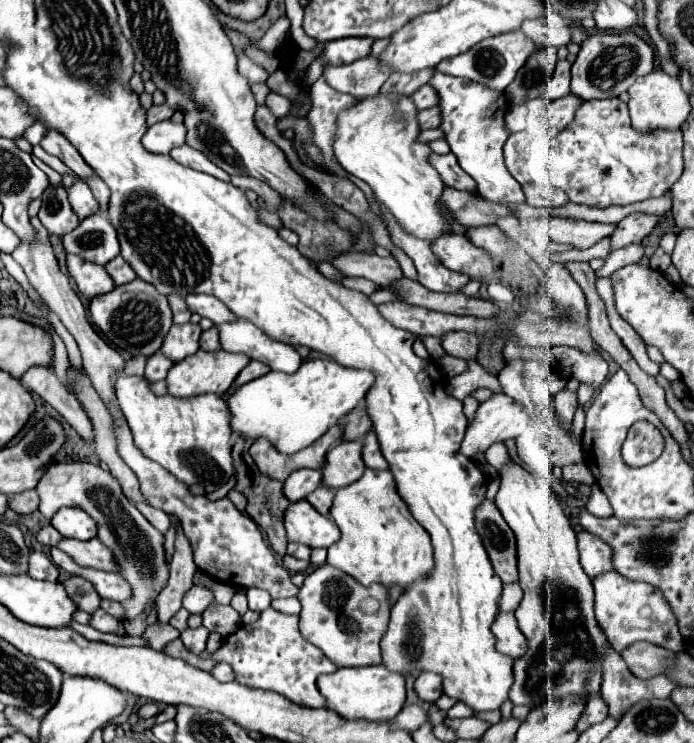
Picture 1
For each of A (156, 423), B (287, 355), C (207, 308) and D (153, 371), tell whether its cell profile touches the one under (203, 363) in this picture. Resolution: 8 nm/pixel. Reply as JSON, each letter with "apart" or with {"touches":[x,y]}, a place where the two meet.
{"A":{"touches":[195,396]},"B":{"touches":[236,352]},"C":"apart","D":{"touches":[168,371]}}

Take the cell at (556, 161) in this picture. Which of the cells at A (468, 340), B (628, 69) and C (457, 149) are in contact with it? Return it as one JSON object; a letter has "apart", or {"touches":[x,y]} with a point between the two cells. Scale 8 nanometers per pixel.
{"A":"apart","B":{"touches":[601,99]},"C":{"touches":[505,126]}}

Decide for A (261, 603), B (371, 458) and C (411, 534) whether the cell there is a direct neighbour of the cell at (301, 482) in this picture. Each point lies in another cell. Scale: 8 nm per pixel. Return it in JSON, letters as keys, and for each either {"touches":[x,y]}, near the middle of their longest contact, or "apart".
{"A":"apart","B":"apart","C":"apart"}

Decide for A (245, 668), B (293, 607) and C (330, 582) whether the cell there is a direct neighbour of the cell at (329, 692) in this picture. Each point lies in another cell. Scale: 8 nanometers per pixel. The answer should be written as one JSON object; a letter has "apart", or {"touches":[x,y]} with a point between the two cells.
{"A":{"touches":[319,689]},"B":"apart","C":{"touches":[360,666]}}

